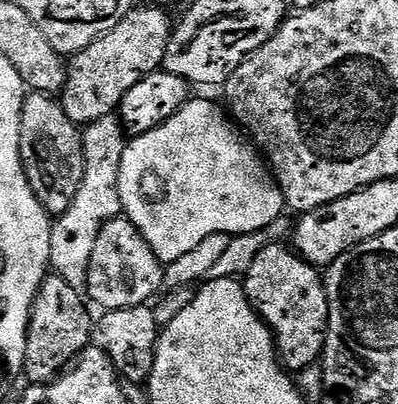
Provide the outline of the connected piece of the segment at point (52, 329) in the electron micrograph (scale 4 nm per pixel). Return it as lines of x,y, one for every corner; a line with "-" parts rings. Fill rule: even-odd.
49,275
41,283
31,308
31,318
29,319
27,338
25,339
25,351
21,354
23,377
30,384
48,385
50,381
62,377
68,366
78,362
83,352
92,344
93,317
91,321
91,313
87,310
86,304
88,305
88,302
85,300
84,294
73,291
73,287
69,287
69,283
65,283
65,279

